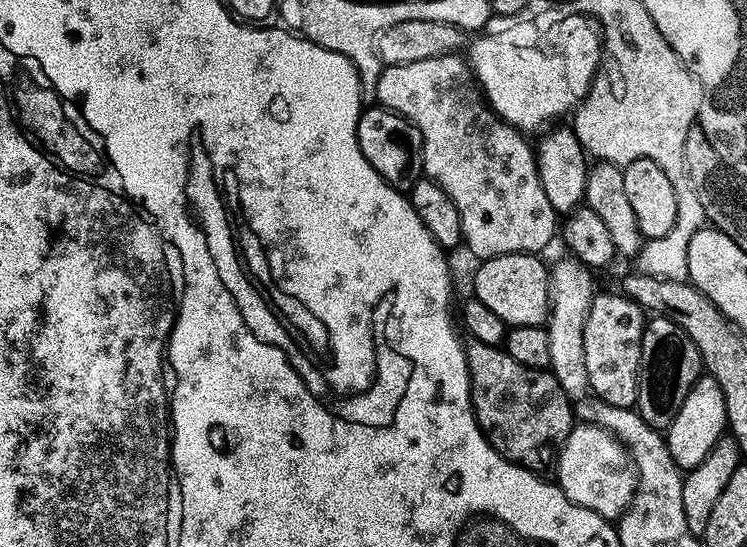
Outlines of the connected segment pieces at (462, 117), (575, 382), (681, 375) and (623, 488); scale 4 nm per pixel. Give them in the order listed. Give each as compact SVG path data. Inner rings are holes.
M459 55L451 56L435 56L432 60L419 60L418 62L410 62L409 64L389 64L383 69L376 83L375 99L379 101L383 107L409 120L420 131L423 142L423 173L427 179L435 181L436 184L442 186L449 194L451 200L458 206L460 217L462 218L463 236L465 247L478 257L478 260L485 260L490 257L501 256L506 253L530 252L538 254L542 252L550 242L554 230L558 228L558 214L550 206L550 200L546 196L546 192L542 189L540 172L537 170L535 151L528 144L527 140L519 129L513 128L512 125L505 123L496 112L488 107L483 91L476 83L475 76L472 73L471 65L463 59L459 60Z
M575 258L560 260L550 268L548 299L550 311L546 321L550 344L550 371L569 398L579 398L589 391L588 375L584 365L584 327L592 305L593 269Z
M656 314L645 323L640 355L640 381L636 387L635 409L651 428L667 430L674 422L686 394L702 375L698 346L669 316Z
M580 422L573 427L559 449L554 472L560 475L558 486L570 502L594 510L609 522L623 517L636 492L636 469L628 449L611 432L596 424Z

